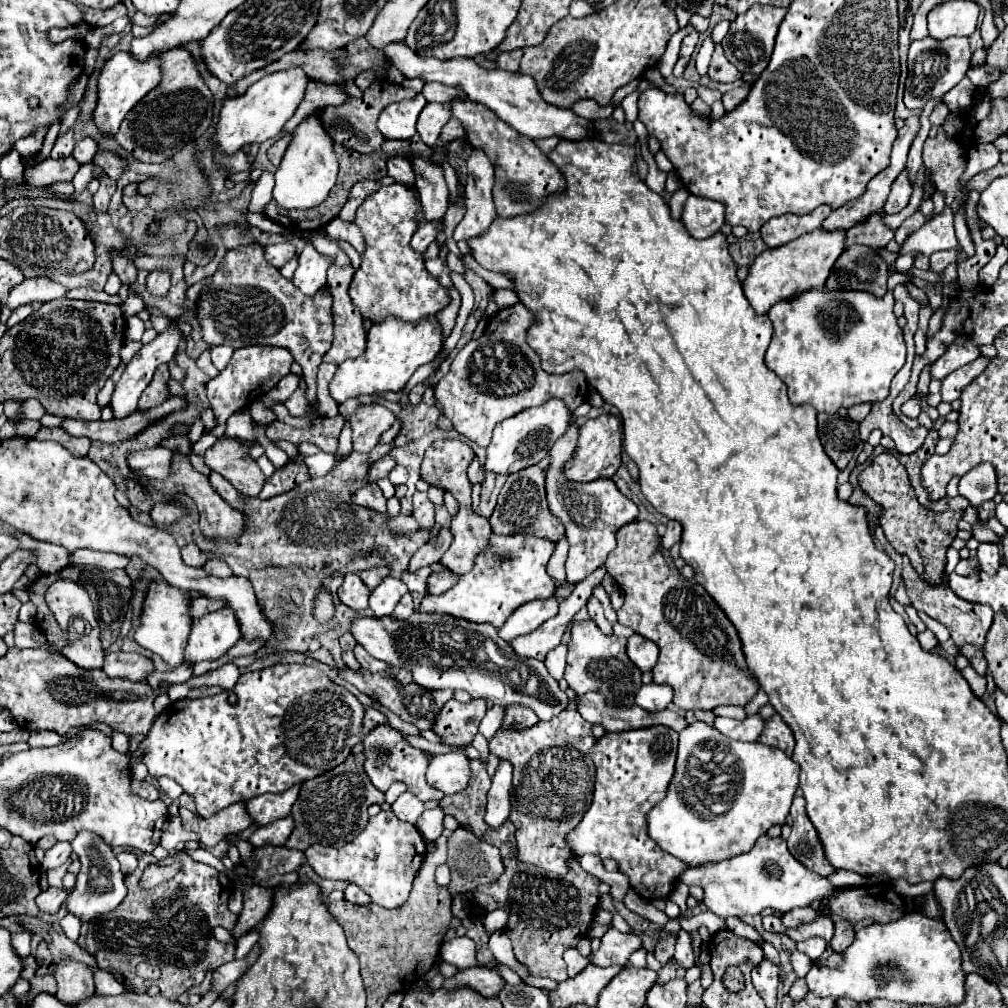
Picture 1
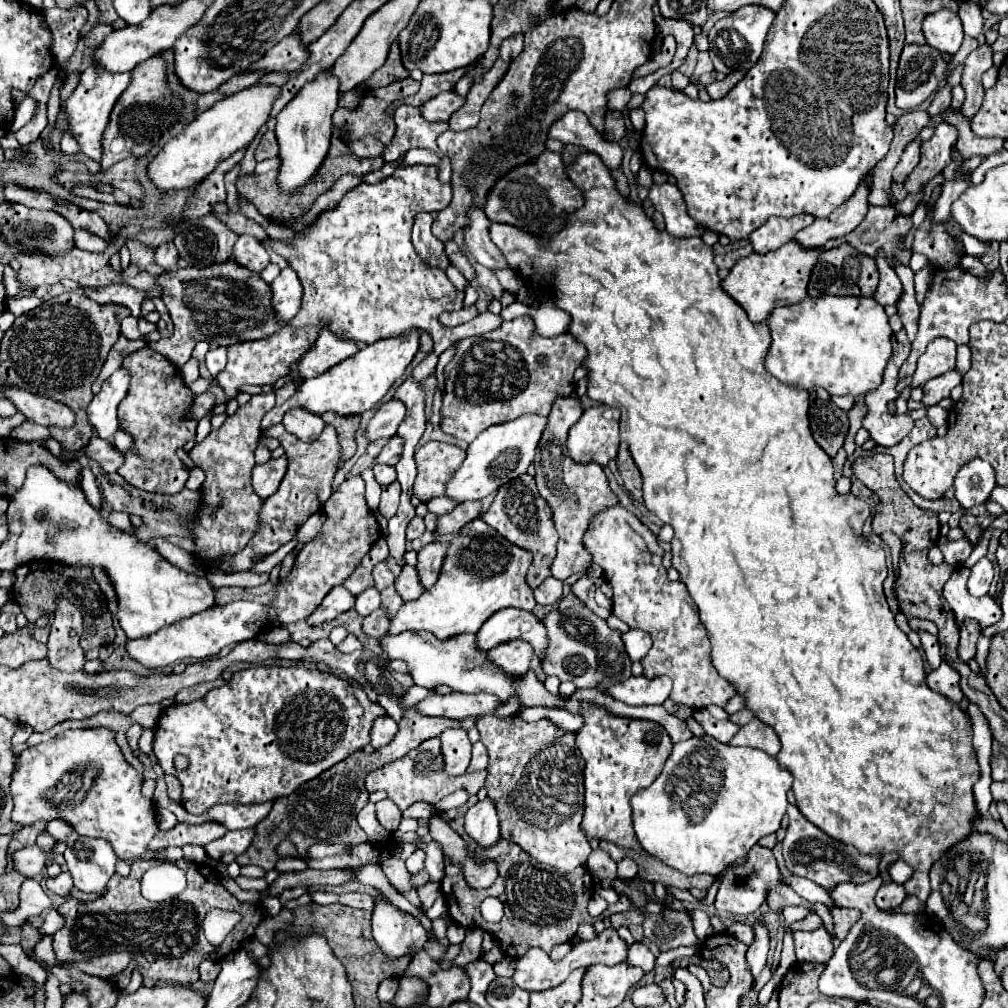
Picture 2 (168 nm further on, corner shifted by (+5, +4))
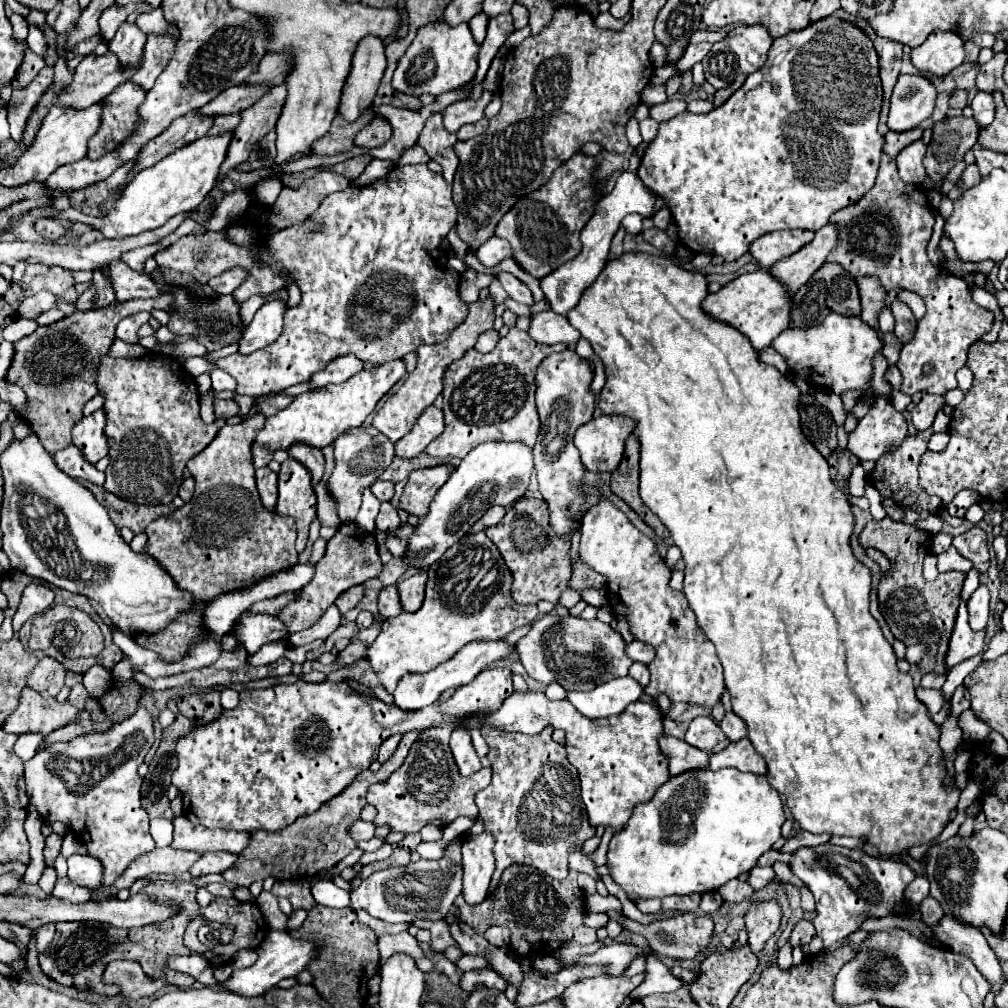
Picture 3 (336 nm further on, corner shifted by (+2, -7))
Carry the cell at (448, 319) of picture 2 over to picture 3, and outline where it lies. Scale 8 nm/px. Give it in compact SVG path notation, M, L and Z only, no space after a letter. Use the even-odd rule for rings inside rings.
M488 296L486 300L478 300L474 304L470 304L470 312L468 312L468 318L456 326L450 336L444 340L444 342L436 342L432 346L420 346L416 348L418 352L418 366L414 372L408 374L406 382L402 384L402 388L384 402L384 406L378 410L378 414L374 416L374 426L384 432L388 438L402 438L406 436L412 426L416 424L416 420L420 418L420 414L436 400L436 396L442 392L442 374L444 370L448 368L448 364L452 364L454 360L462 358L462 354L466 350L470 350L478 336L486 330L490 330L494 324L494 304L492 304L492 298Z

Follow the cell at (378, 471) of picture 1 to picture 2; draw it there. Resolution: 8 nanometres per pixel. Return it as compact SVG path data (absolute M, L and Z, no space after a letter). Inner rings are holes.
M393 435L389 439L389 443L383 447L383 451L379 453L379 457L375 459L375 463L385 463L385 465L397 465L397 461L403 455L403 439L399 435Z

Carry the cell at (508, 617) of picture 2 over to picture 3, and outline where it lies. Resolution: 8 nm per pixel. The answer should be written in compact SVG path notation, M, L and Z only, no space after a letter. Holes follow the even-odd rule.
M502 638L500 640L474 640L472 644L464 646L456 656L452 656L448 662L440 664L438 668L434 668L434 670L430 670L426 674L406 674L406 676L402 676L396 690L394 690L396 706L400 706L404 710L420 710L420 708L426 708L430 704L436 704L438 696L444 690L468 684L472 678L478 676L480 670L488 668L494 662L506 660L514 650L516 648L512 644L508 644L506 640L502 640ZM432 696L434 696L434 702L432 702Z

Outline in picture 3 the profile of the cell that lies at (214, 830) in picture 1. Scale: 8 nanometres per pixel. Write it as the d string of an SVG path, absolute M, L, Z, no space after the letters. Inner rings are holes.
M154 848L152 852L146 852L138 856L128 870L112 884L112 892L116 894L122 888L130 888L134 880L146 878L150 874L174 874L180 876L188 872L188 868L200 858L202 852L184 852L178 848Z

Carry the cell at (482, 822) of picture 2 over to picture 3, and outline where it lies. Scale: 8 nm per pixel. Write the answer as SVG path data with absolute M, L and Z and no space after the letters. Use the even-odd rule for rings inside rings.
M490 832L468 836L462 844L464 868L464 898L468 904L478 904L488 896L490 878L496 870L494 858L496 838Z

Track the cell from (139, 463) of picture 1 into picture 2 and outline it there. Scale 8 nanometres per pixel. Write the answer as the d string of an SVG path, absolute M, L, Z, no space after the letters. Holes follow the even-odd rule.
M91 437L91 441L87 443L85 451L83 451L89 459L93 459L95 463L99 463L99 467L105 473L115 473L119 465L123 465L123 453L113 449L109 441L101 439L101 437Z

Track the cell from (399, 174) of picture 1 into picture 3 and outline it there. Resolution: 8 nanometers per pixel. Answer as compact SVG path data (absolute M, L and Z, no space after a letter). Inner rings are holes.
M368 108L364 110L354 122L348 122L344 120L344 116L336 116L336 120L332 120L332 128L326 136L322 136L314 146L312 150L320 156L336 156L336 154L342 154L342 152L350 152L354 150L354 136L356 132L360 132L370 120L374 118L374 110Z

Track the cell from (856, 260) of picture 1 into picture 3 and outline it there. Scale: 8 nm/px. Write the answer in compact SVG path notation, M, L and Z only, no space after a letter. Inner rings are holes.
M824 264L822 268L818 268L812 280L808 280L808 284L804 284L796 292L792 306L792 326L816 326L832 312L844 316L860 316L862 304L856 280L848 276L848 272L844 272L844 268L840 268L838 264Z

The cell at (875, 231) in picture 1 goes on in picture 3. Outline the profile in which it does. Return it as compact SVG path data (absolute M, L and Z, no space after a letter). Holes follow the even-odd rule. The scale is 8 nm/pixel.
M882 154L874 188L866 192L858 204L836 212L830 222L840 226L840 240L830 252L828 262L840 264L854 278L878 276L886 290L896 286L902 290L912 290L926 302L926 314L918 322L914 340L902 346L900 360L896 362L904 376L902 392L910 396L916 392L946 394L948 390L956 388L954 374L966 364L970 344L992 330L994 312L976 306L966 282L952 274L940 274L940 268L928 260L926 244L932 236L934 216L924 190L910 184L906 186L900 180L894 162ZM872 254L876 254L878 260L872 260ZM928 362L936 368L932 374L922 372L922 366Z

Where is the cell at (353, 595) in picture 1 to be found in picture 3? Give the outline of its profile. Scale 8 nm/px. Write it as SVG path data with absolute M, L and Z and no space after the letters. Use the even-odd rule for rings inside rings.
M332 606L332 608L328 608L328 610L324 612L324 616L322 616L312 628L306 628L306 630L302 630L302 632L290 634L288 642L290 642L292 646L304 646L304 644L310 644L310 642L314 642L314 640L324 640L324 638L328 638L340 624L342 624L342 614L338 612L336 606Z

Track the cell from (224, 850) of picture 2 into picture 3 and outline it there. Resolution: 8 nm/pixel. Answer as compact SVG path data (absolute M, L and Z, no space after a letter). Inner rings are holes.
M206 852L192 868L190 874L194 878L204 876L204 874L222 874L224 870L228 870L234 862L236 862L238 854L232 852Z

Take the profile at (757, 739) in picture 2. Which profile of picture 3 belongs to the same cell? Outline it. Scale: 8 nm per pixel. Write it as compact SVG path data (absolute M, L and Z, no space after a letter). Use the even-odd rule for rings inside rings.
M742 738L738 742L730 742L722 752L716 752L710 756L712 770L724 768L724 766L732 766L732 768L738 768L742 772L754 772L754 774L768 772L764 758L752 748L748 738Z

